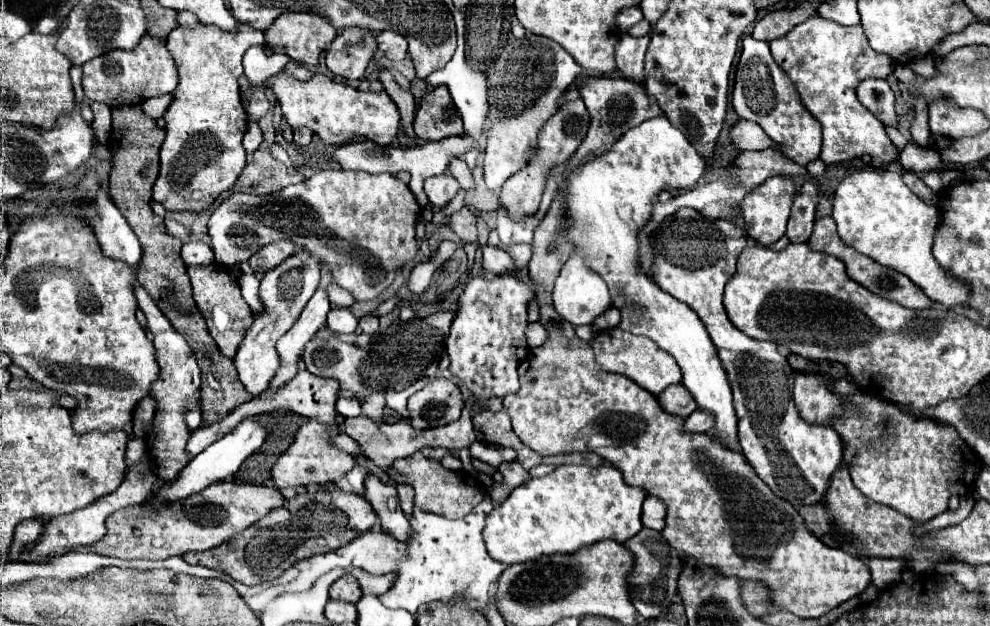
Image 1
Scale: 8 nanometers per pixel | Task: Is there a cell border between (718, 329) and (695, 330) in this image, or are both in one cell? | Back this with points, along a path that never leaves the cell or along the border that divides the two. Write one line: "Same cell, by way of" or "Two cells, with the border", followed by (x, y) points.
Two cells, with the border (687, 304), (705, 324), (713, 343), (716, 345), (719, 357)

